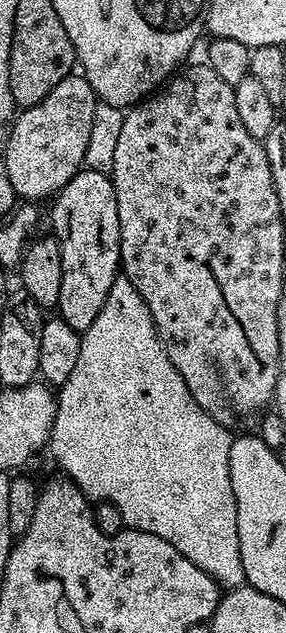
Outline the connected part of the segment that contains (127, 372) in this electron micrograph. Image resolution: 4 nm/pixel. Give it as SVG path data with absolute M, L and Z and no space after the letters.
M118 276L109 287L109 295L105 295L105 307L97 311L97 319L89 323L89 327L81 333L81 355L77 355L77 364L73 367L73 375L65 379L63 385L57 389L57 415L53 423L53 431L49 442L49 450L55 456L55 461L60 465L67 480L72 481L85 496L92 502L108 501L121 511L121 519L124 526L141 531L149 531L157 535L157 539L165 539L189 563L197 563L201 571L205 571L220 586L227 589L238 589L247 580L245 567L241 563L241 543L237 539L237 503L233 499L233 483L229 483L229 447L231 446L232 434L227 434L228 426L224 422L213 419L193 399L189 387L185 387L185 379L173 367L169 355L163 350L163 344L159 338L159 332L155 330L153 319L149 315L149 307L141 295L137 295L137 287L129 283L125 276Z

